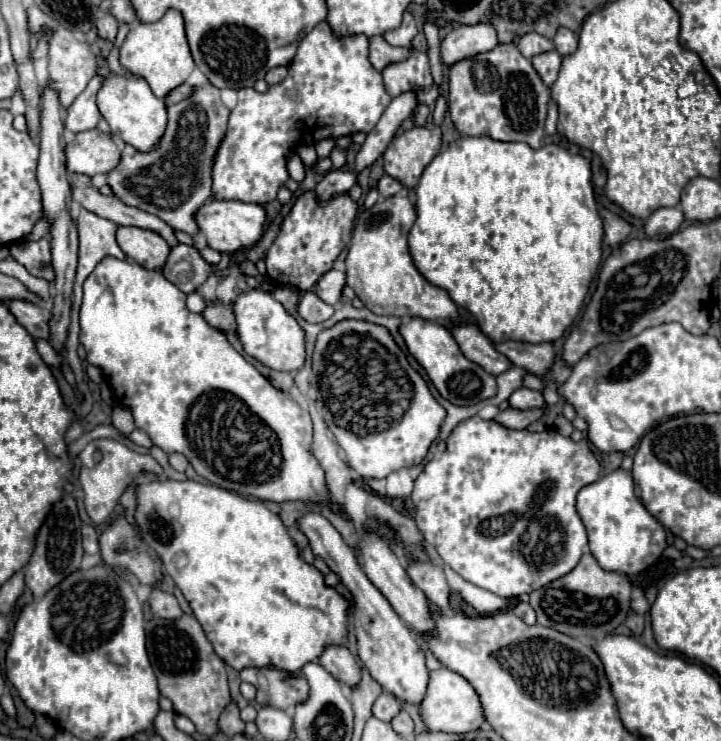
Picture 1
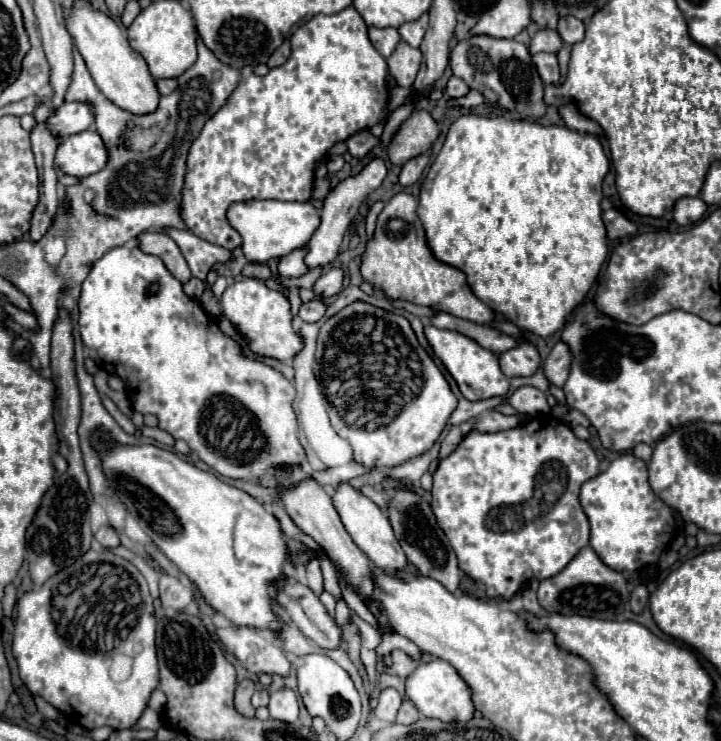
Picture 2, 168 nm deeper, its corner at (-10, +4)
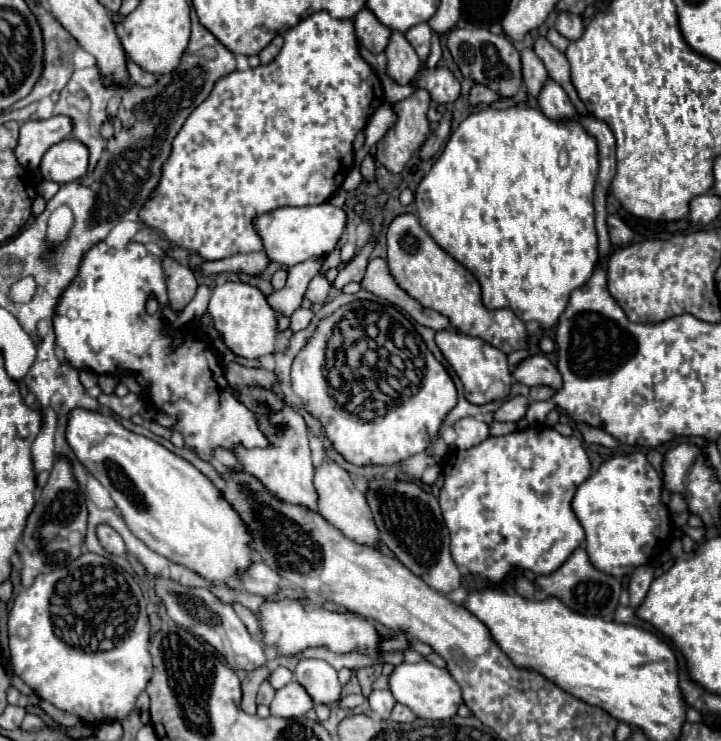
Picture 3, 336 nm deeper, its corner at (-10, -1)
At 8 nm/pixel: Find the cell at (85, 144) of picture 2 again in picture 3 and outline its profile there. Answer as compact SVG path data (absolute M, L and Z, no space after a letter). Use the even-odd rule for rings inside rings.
M65 138L43 154L39 168L45 180L65 184L81 178L87 172L87 162L89 162L87 148L73 138Z

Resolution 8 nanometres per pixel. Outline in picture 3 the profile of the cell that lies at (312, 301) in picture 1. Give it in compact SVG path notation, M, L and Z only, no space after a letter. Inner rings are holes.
M299 308L299 310L295 310L295 312L291 314L291 324L289 324L289 328L291 328L293 332L303 330L303 328L307 328L307 324L311 322L311 318L313 318L313 312L311 312L311 310Z

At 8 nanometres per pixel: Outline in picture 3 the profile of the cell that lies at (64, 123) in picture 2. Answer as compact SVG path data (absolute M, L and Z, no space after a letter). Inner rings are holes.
M65 116L47 120L29 120L19 130L15 156L23 168L37 170L41 156L63 138L71 136L71 122Z

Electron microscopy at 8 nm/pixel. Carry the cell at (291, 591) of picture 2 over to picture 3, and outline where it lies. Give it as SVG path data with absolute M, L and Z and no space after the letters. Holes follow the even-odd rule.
M251 562L251 566L247 566L247 570L241 574L241 586L247 592L263 598L273 596L279 590L279 580L281 576L263 562Z

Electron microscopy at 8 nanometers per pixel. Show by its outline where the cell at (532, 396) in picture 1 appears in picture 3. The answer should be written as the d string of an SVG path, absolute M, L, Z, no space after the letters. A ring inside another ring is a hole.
M515 396L515 398L503 402L503 406L499 410L495 410L493 420L495 422L517 422L525 416L527 408L529 408L529 398Z

